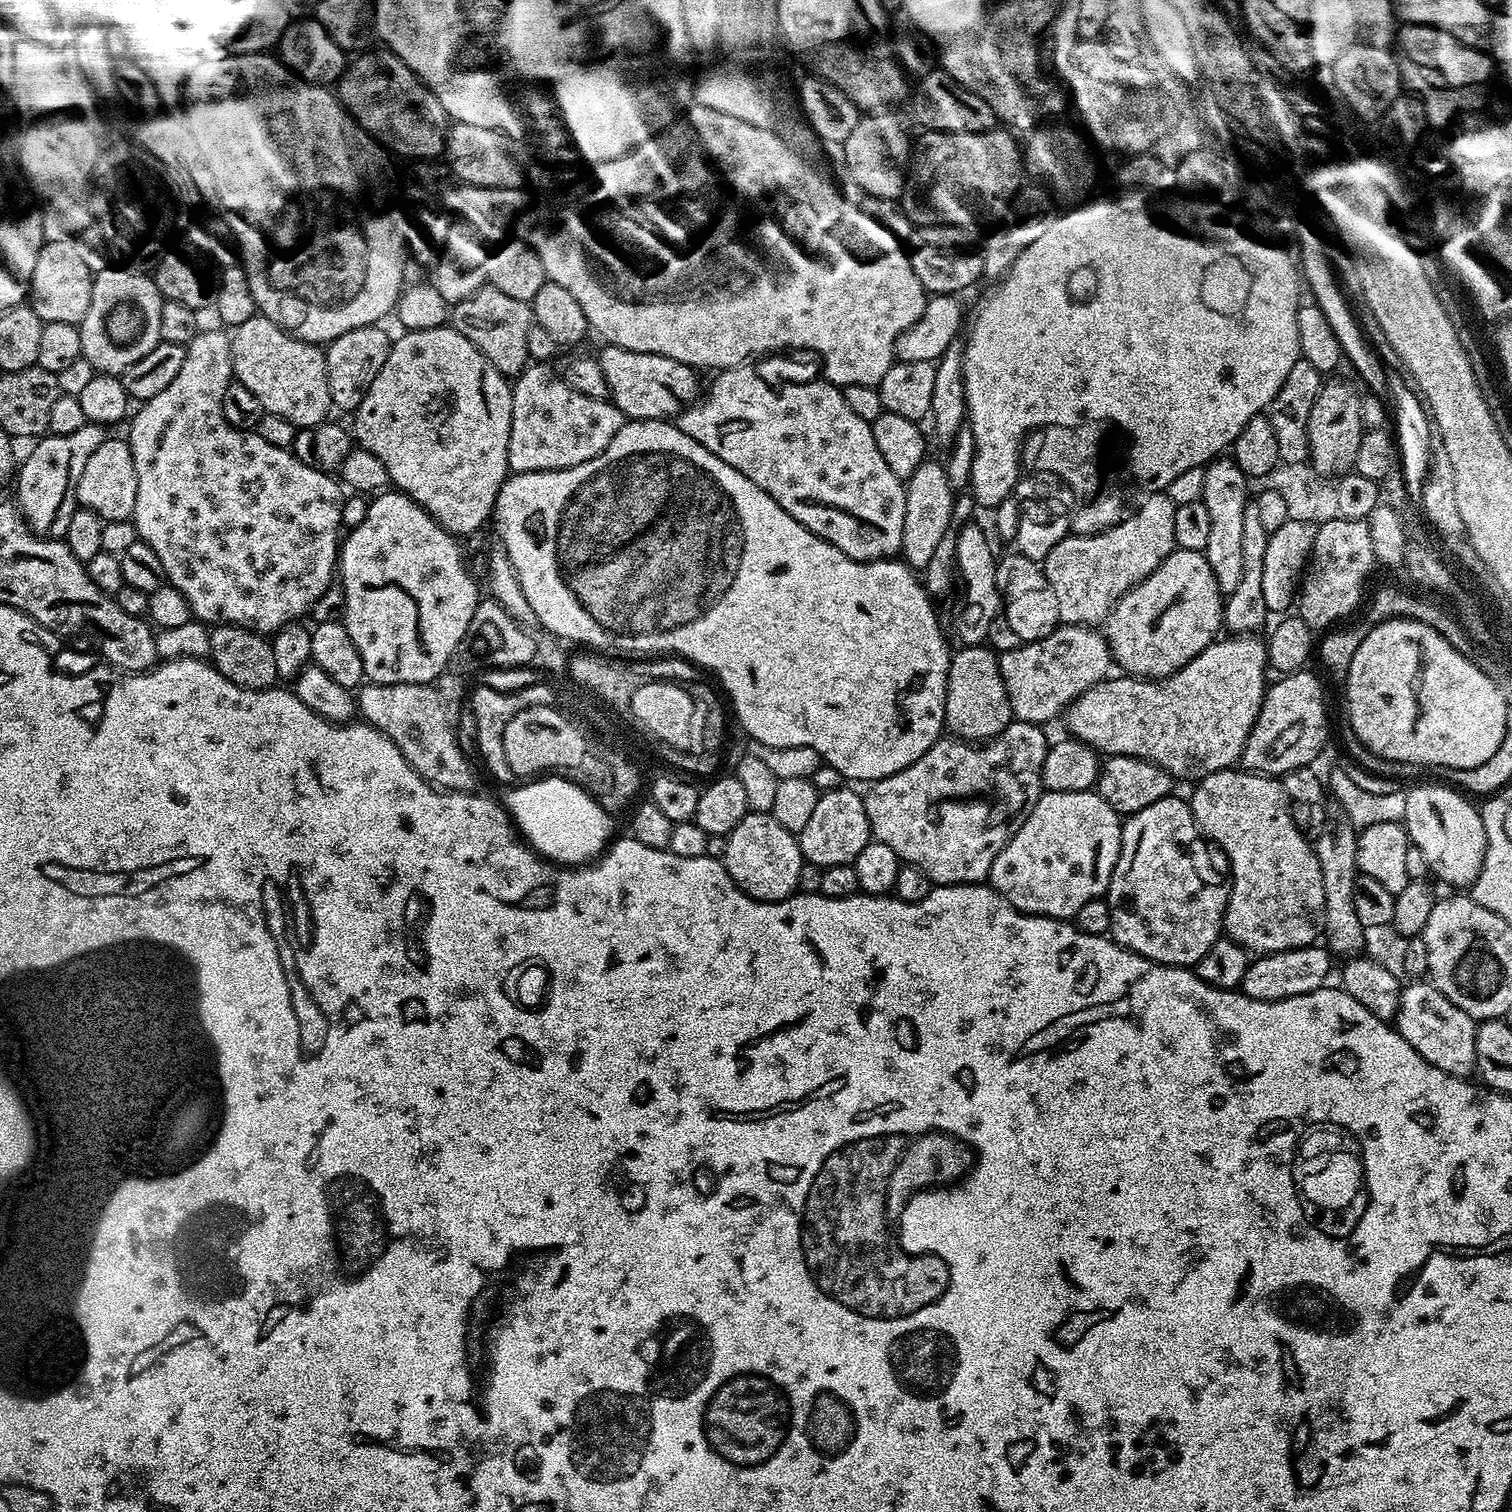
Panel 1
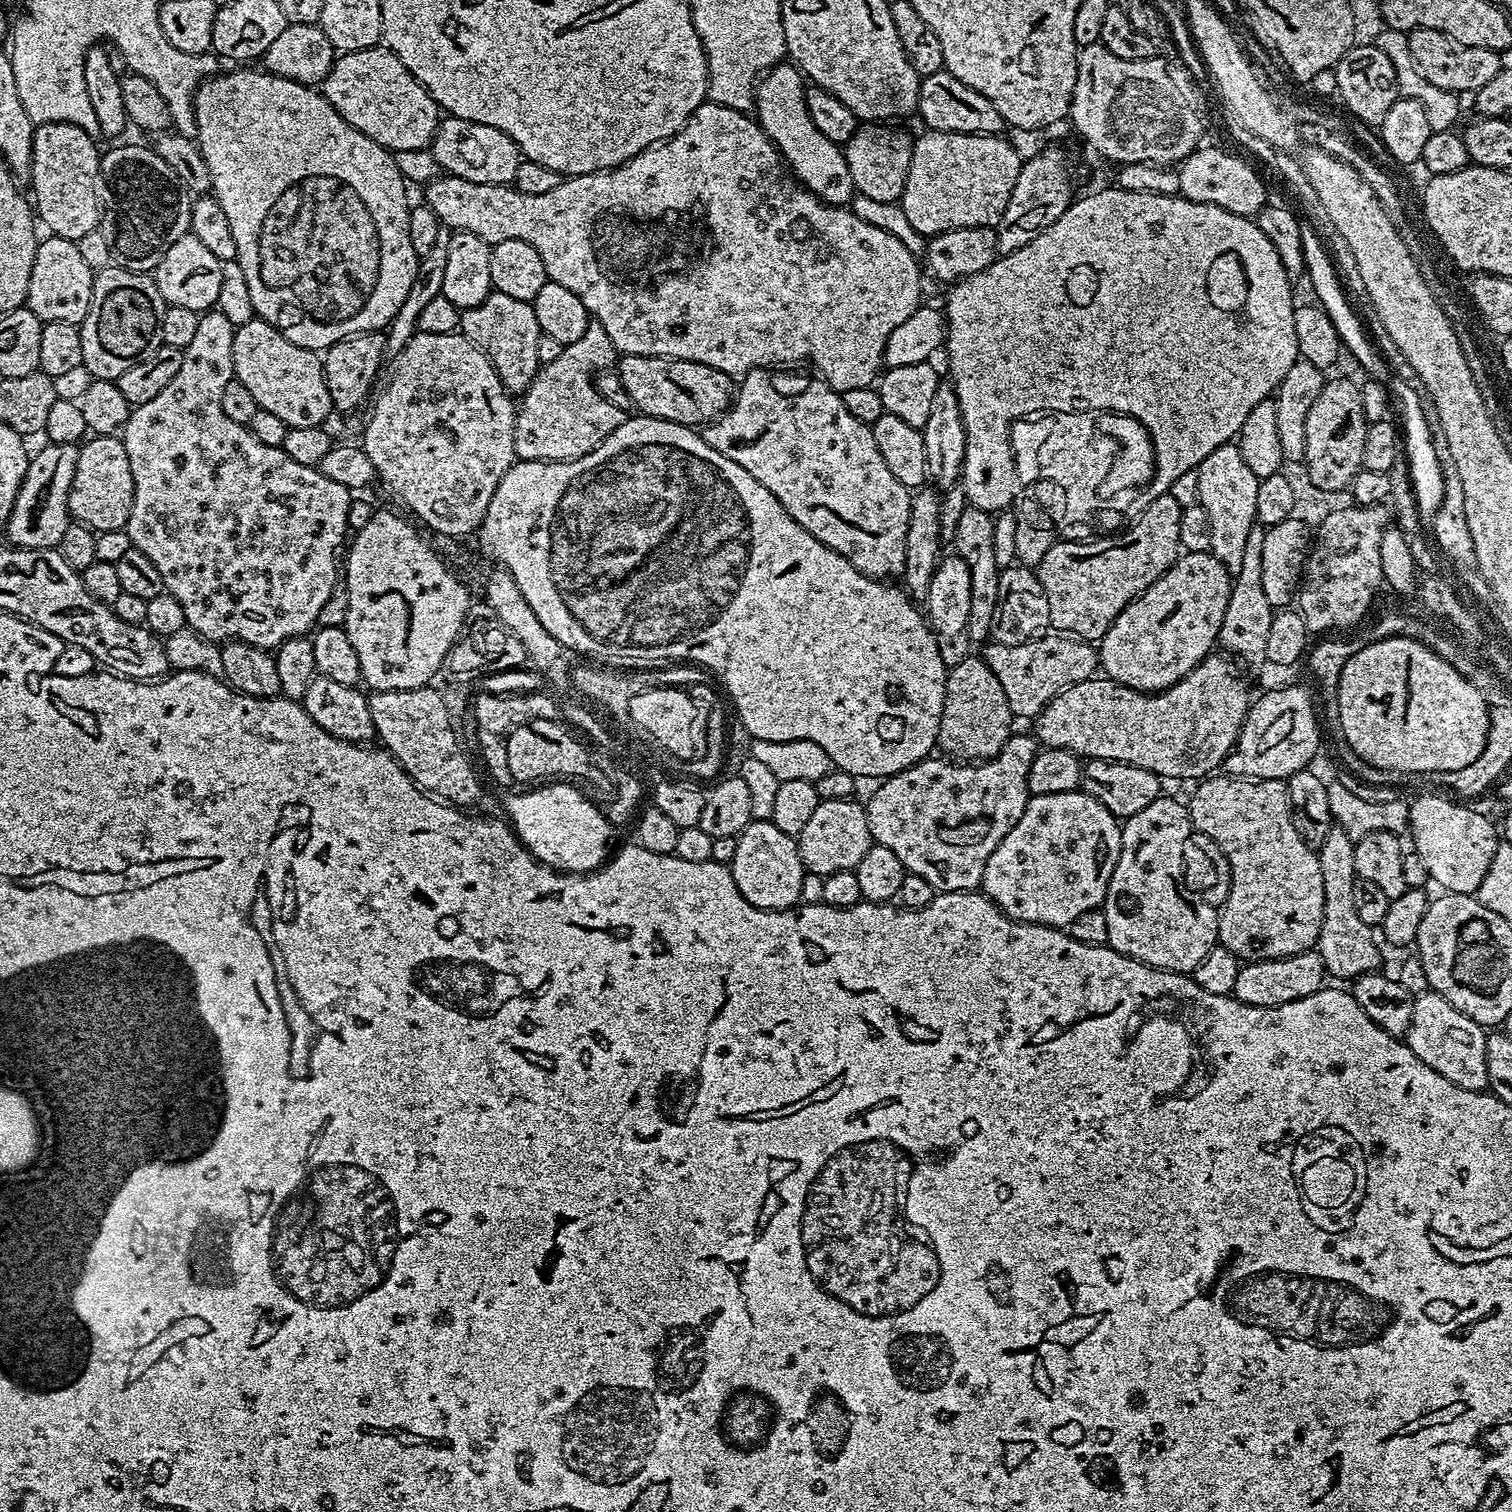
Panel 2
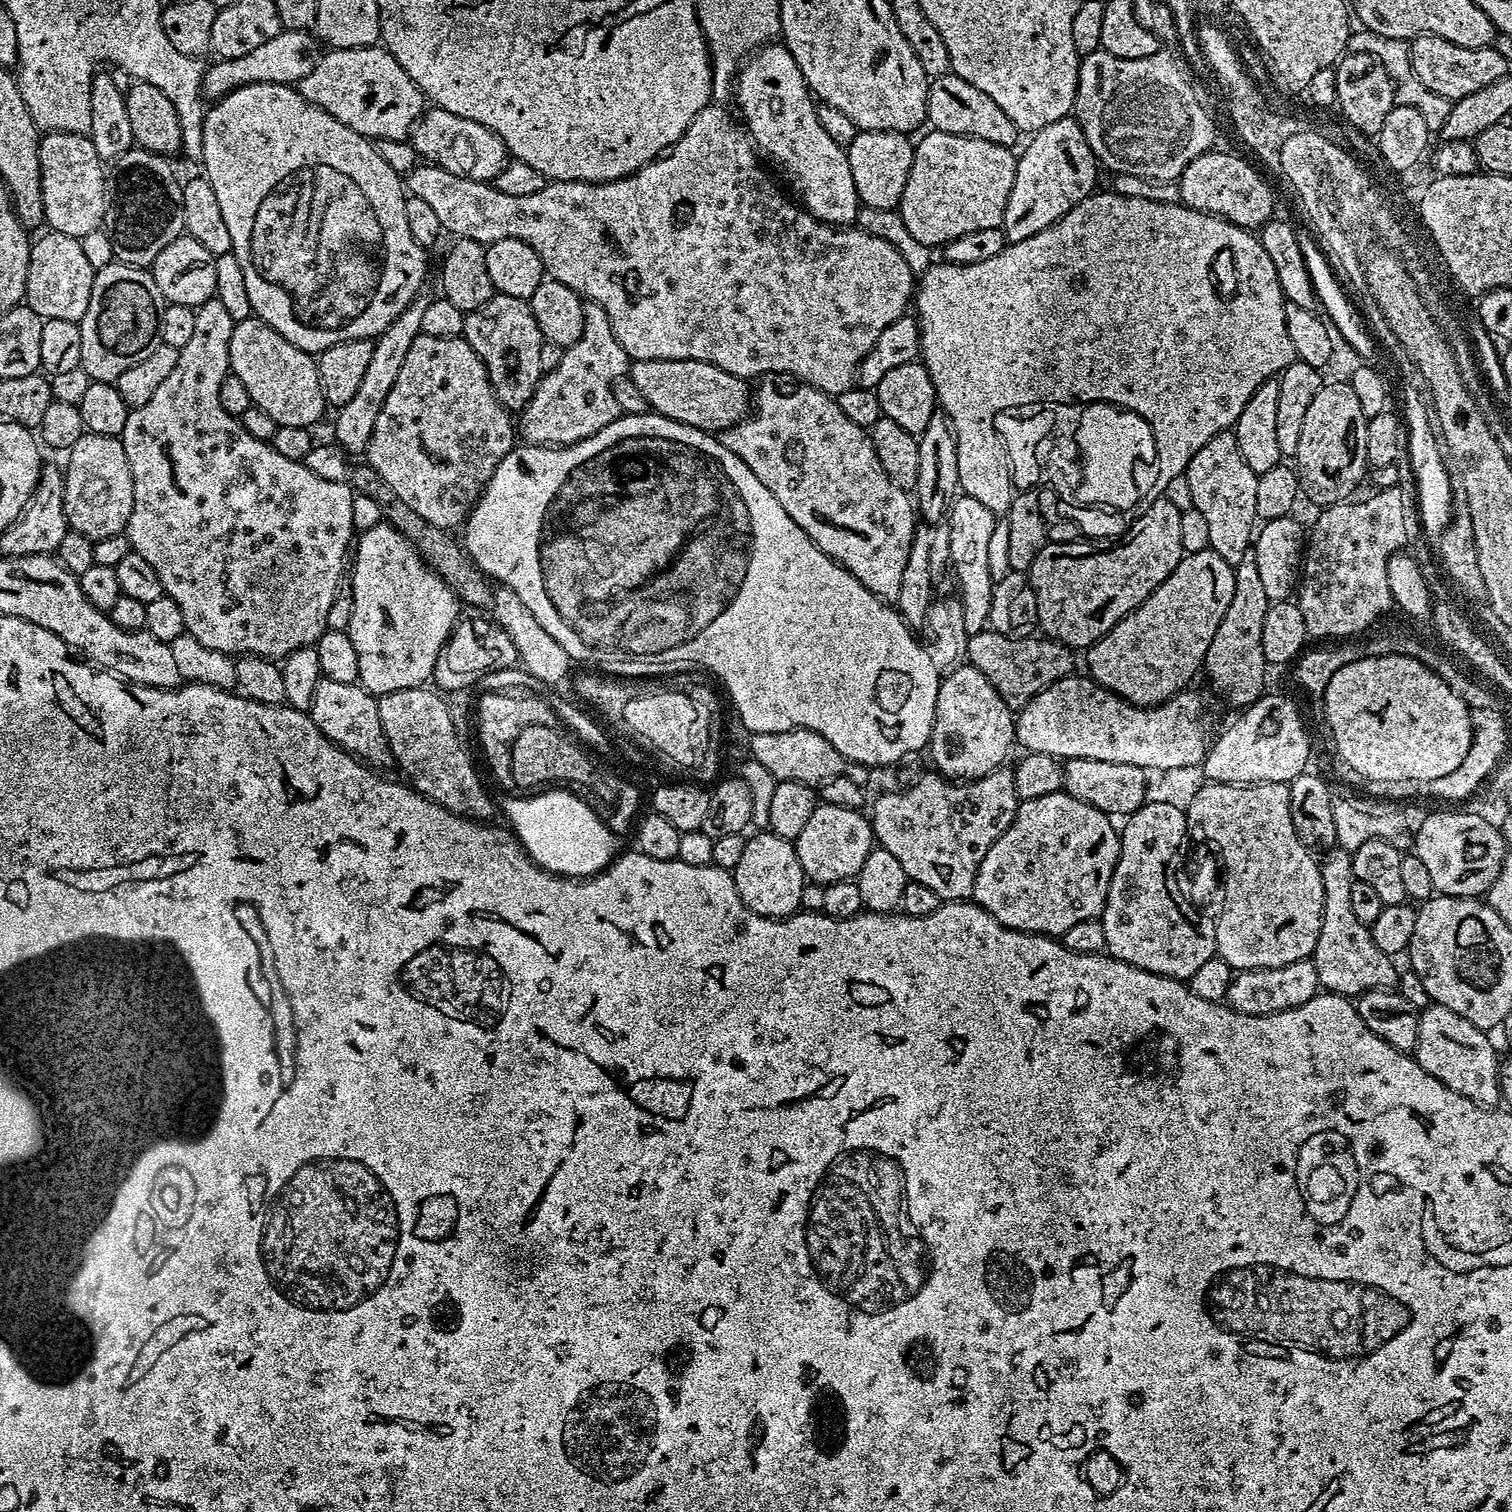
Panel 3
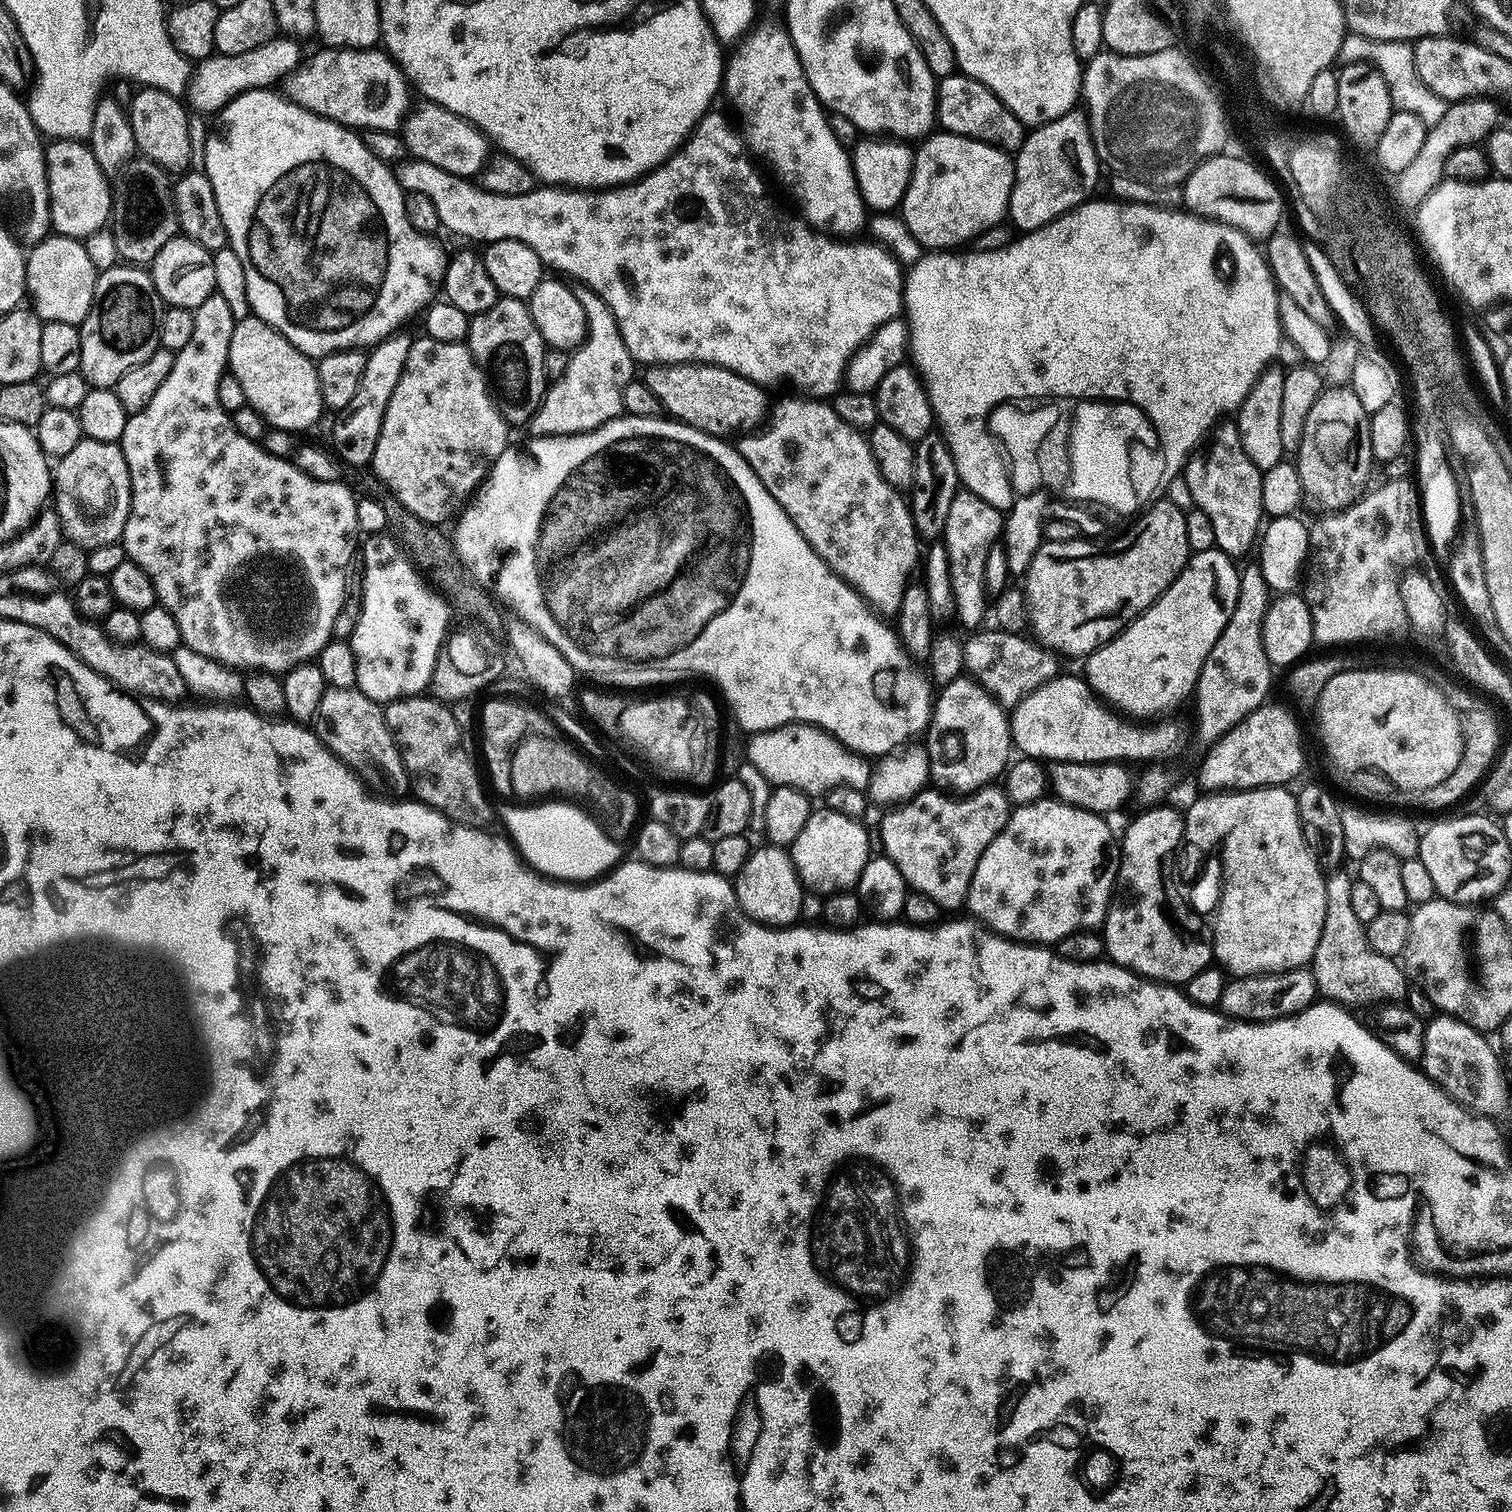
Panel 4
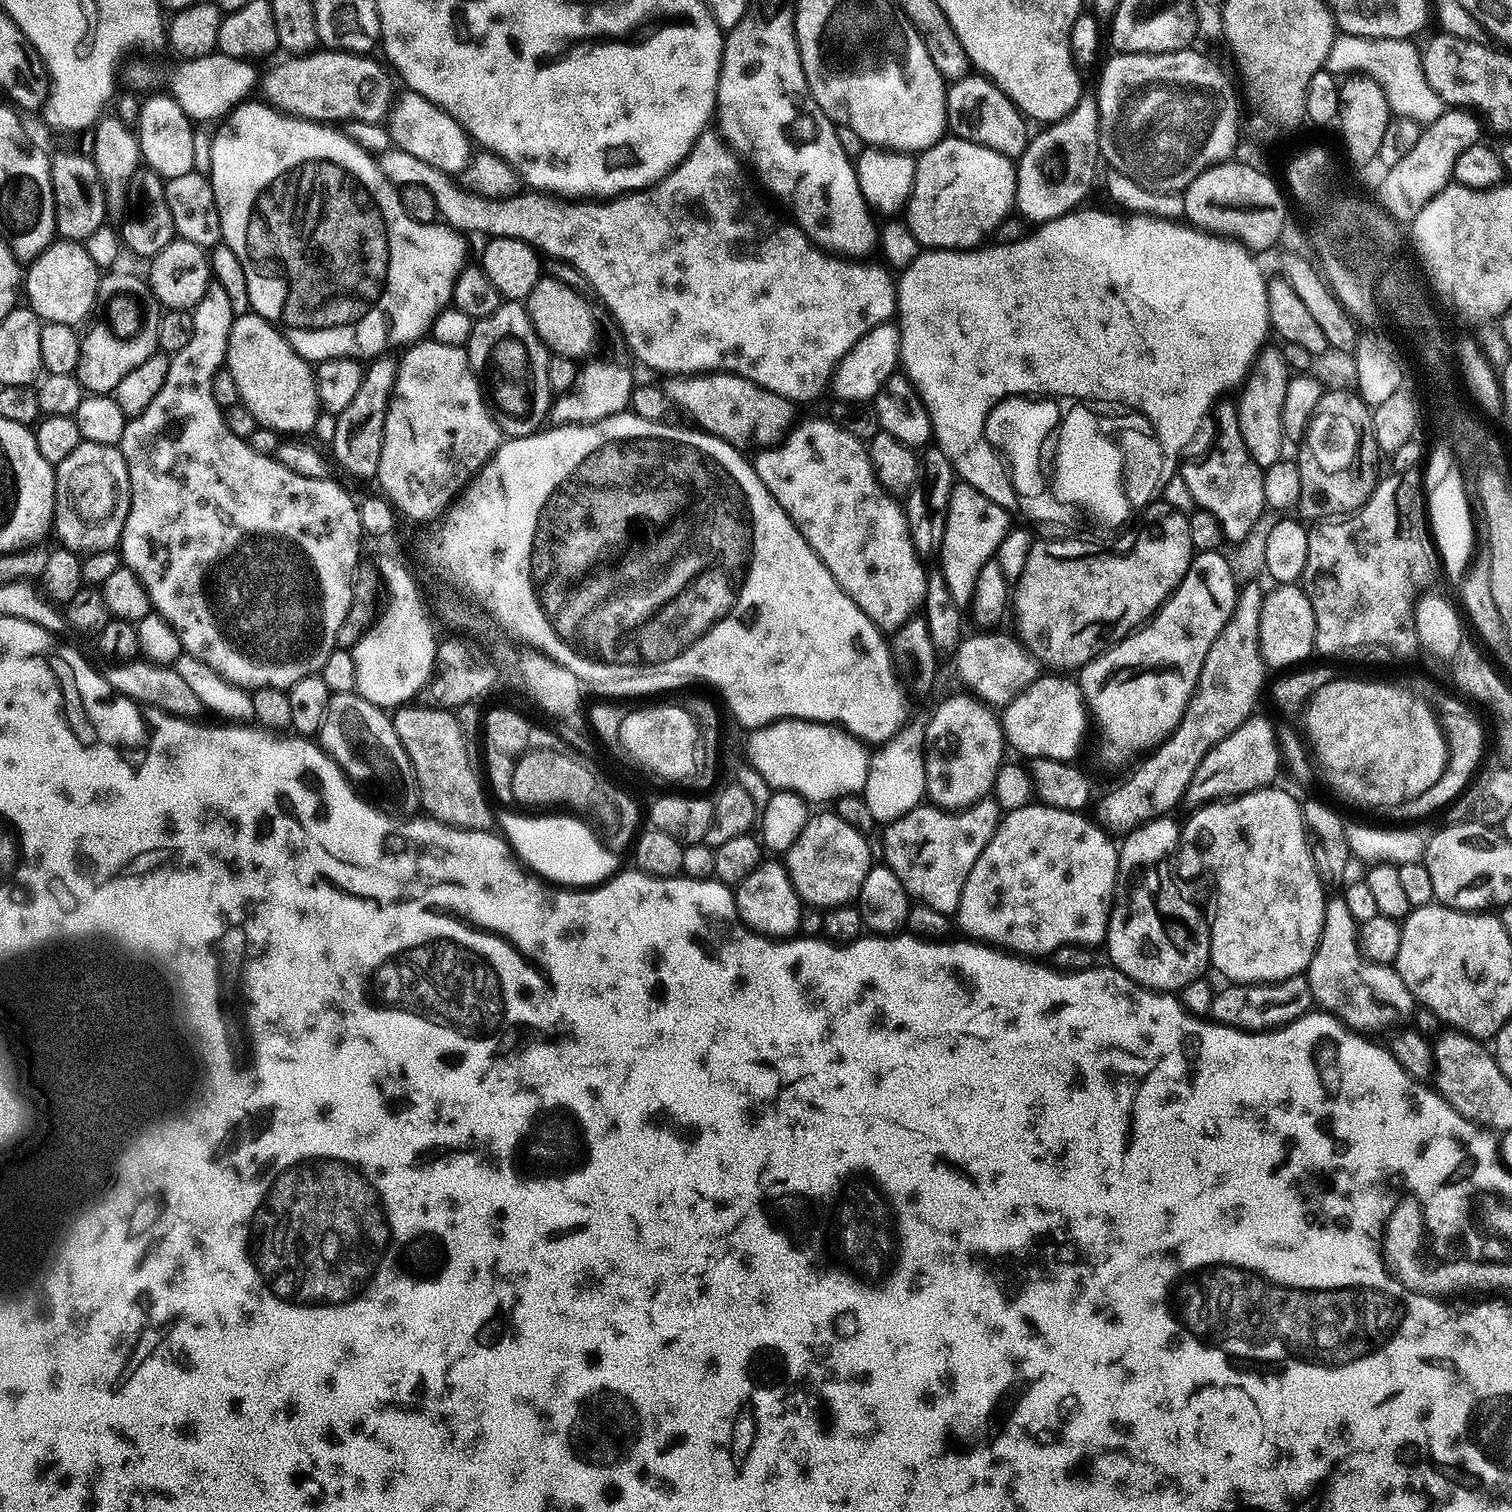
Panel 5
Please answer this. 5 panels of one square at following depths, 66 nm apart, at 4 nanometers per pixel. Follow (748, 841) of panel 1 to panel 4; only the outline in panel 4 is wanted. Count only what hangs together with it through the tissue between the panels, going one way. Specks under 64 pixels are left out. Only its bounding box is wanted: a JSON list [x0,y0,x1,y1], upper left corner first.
[734,846,806,928]

